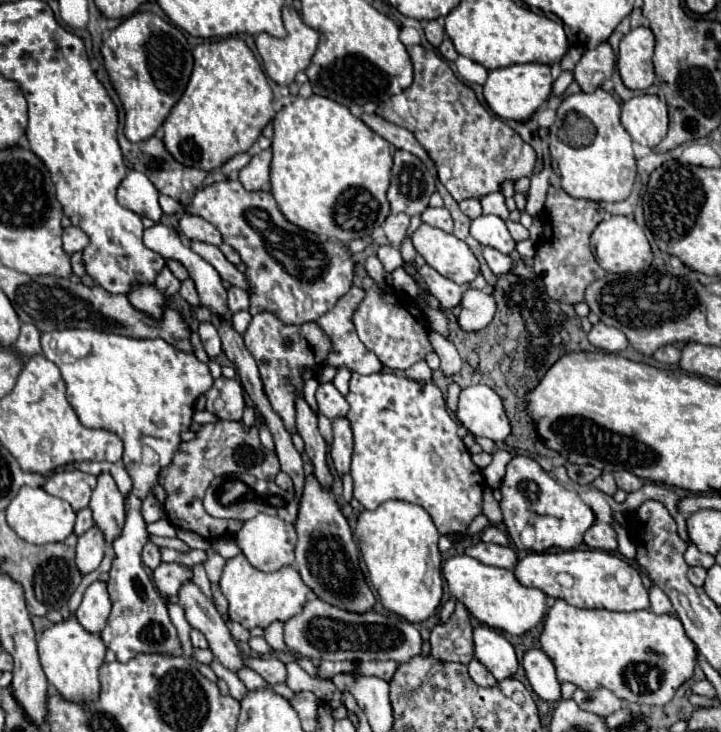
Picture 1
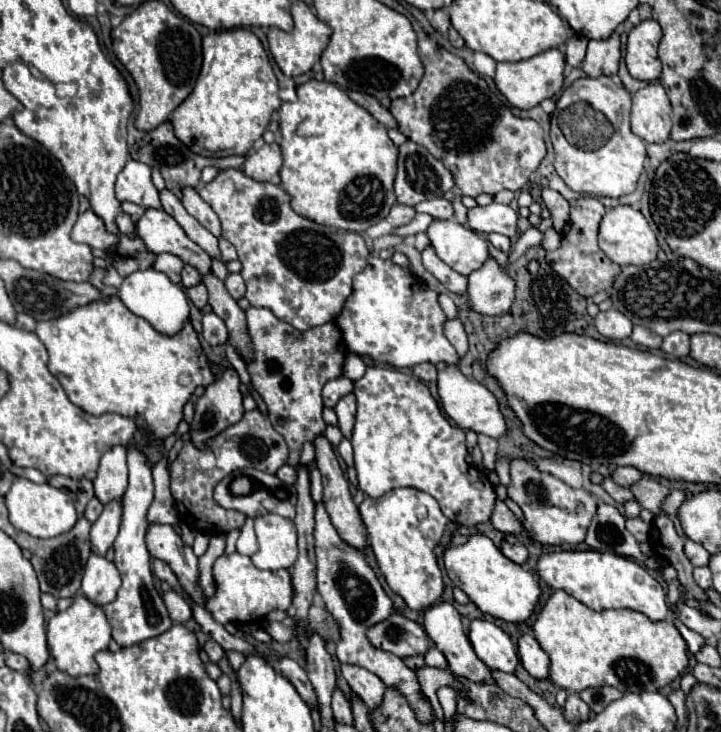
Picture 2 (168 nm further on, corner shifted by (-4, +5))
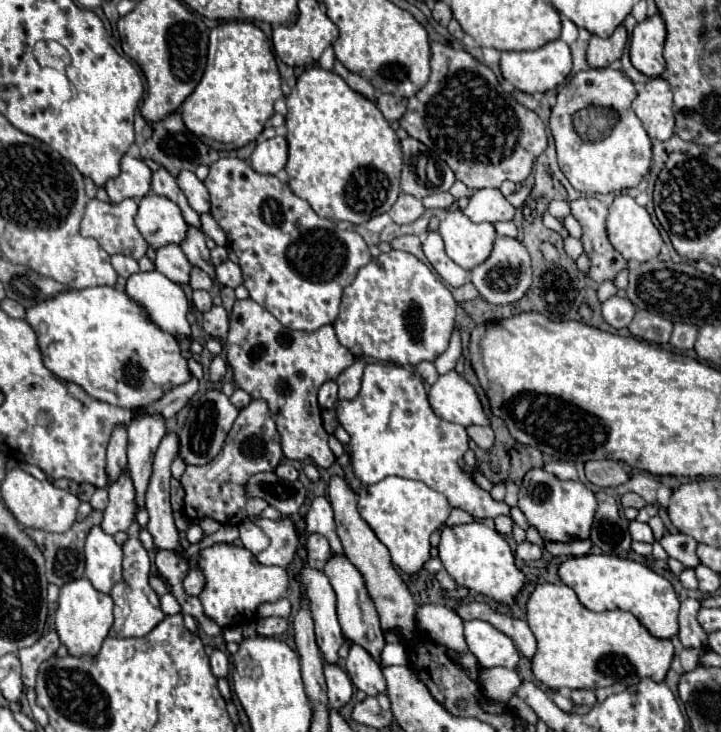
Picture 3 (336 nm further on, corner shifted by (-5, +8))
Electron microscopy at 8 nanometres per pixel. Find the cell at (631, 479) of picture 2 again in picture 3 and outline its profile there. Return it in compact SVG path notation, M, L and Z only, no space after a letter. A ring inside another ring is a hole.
M613 459L587 461L585 463L585 475L593 485L603 487L603 489L623 485L629 479L629 475L623 471L623 467Z

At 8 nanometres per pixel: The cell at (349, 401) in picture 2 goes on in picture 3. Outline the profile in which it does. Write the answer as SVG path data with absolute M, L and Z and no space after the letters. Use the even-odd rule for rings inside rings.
M355 357L353 365L349 365L345 371L341 371L341 375L337 377L339 399L353 399L353 397L359 393L363 369L365 369L363 357Z

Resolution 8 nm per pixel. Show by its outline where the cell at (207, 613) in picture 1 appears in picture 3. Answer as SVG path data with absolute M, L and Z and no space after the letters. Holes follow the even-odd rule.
M167 433L153 459L153 473L145 493L145 507L149 511L147 531L153 535L159 549L181 551L179 531L173 523L173 513L169 505L169 481L171 481L171 463L177 457L179 439L175 433Z

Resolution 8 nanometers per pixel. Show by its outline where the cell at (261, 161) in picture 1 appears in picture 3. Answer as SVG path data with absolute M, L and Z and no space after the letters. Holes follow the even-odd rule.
M275 135L273 139L257 143L253 155L249 157L249 163L257 173L275 175L287 163L287 139Z

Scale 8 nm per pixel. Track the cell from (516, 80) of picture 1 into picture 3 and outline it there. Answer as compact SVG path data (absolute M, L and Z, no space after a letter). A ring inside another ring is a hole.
M561 39L549 41L535 51L505 51L501 55L501 73L517 89L525 93L545 93L561 85L571 73L571 51Z

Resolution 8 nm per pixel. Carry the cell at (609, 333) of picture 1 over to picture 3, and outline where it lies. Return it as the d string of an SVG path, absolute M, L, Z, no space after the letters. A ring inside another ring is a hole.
M615 295L603 303L603 317L615 329L627 327L631 323L633 315L635 315L635 305L625 297Z

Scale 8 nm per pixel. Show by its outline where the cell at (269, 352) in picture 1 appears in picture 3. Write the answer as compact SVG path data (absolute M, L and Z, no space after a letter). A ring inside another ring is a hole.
M253 299L235 301L227 337L227 361L233 369L235 387L247 391L251 399L263 399L277 425L283 455L291 461L311 459L317 467L331 467L335 455L327 445L317 391L325 381L337 379L339 371L353 363L353 355L337 341L333 325L317 331L291 331L283 327L265 307Z

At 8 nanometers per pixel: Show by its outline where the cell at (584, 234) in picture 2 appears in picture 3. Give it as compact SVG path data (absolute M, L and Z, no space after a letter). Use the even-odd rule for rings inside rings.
M581 197L577 201L571 201L571 213L583 227L581 243L585 253L593 261L589 277L595 283L615 279L615 275L623 271L627 263L607 239L607 231L605 231L607 207L595 197Z

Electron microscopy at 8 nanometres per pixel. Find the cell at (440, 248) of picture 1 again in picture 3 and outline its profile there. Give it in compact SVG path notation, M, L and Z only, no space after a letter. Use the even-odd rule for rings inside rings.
M461 209L445 215L439 225L439 233L445 241L447 255L467 271L475 269L489 257L497 237L491 223L473 223Z

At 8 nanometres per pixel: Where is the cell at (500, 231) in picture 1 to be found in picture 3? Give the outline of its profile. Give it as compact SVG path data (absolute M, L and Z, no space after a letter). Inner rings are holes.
M479 189L469 199L465 215L475 223L511 221L515 215L515 207L505 199L505 195L499 189Z

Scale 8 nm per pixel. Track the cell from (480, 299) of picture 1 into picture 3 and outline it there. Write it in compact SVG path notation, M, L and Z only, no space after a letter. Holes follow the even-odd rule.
M497 237L491 255L471 271L471 281L481 297L485 297L493 305L519 301L531 287L531 257L527 247L515 237Z

